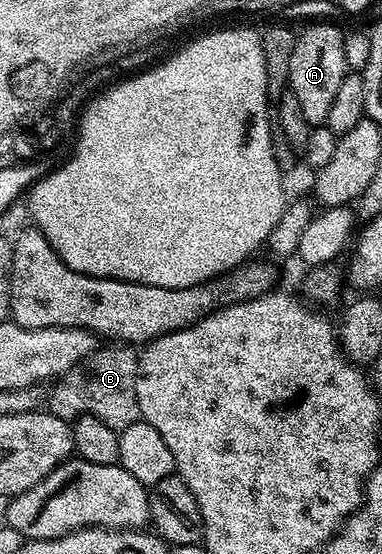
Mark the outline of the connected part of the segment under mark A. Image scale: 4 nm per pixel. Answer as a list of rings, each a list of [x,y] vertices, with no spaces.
[[[313,22],[309,29],[298,35],[295,42],[295,54],[291,54],[289,63],[288,91],[299,98],[299,107],[303,110],[303,118],[311,126],[325,124],[327,114],[331,114],[331,102],[335,102],[335,93],[343,82],[347,71],[343,58],[344,31],[340,32],[333,22]]]

